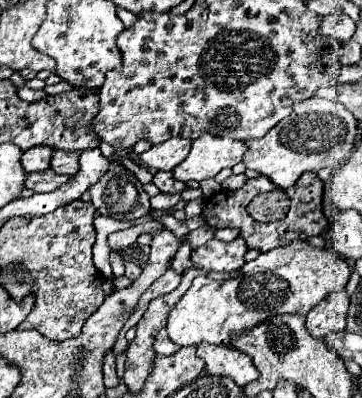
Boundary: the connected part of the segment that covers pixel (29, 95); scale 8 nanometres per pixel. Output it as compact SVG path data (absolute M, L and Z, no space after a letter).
M20 87L18 89L18 97L20 99L24 99L24 101L28 101L28 103L36 103L36 101L42 101L42 99L46 99L48 97L48 93L42 89L42 91L34 91L34 89L30 89L30 87Z

